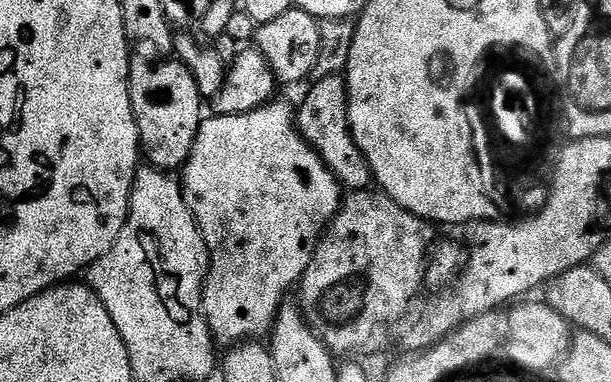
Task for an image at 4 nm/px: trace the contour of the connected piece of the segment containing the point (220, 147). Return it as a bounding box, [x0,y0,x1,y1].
[182,99,342,346]

